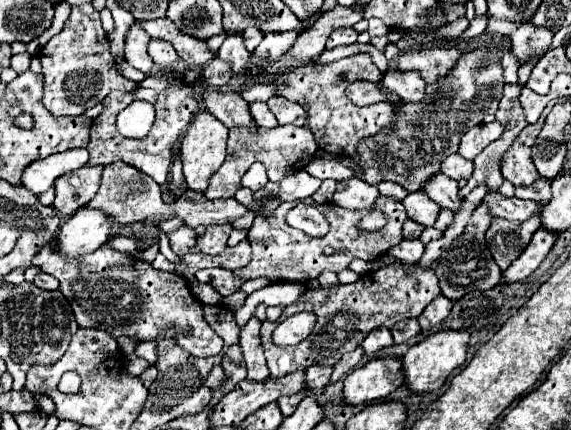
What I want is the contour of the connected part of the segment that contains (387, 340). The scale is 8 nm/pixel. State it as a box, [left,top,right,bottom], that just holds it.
[361,327,393,355]

